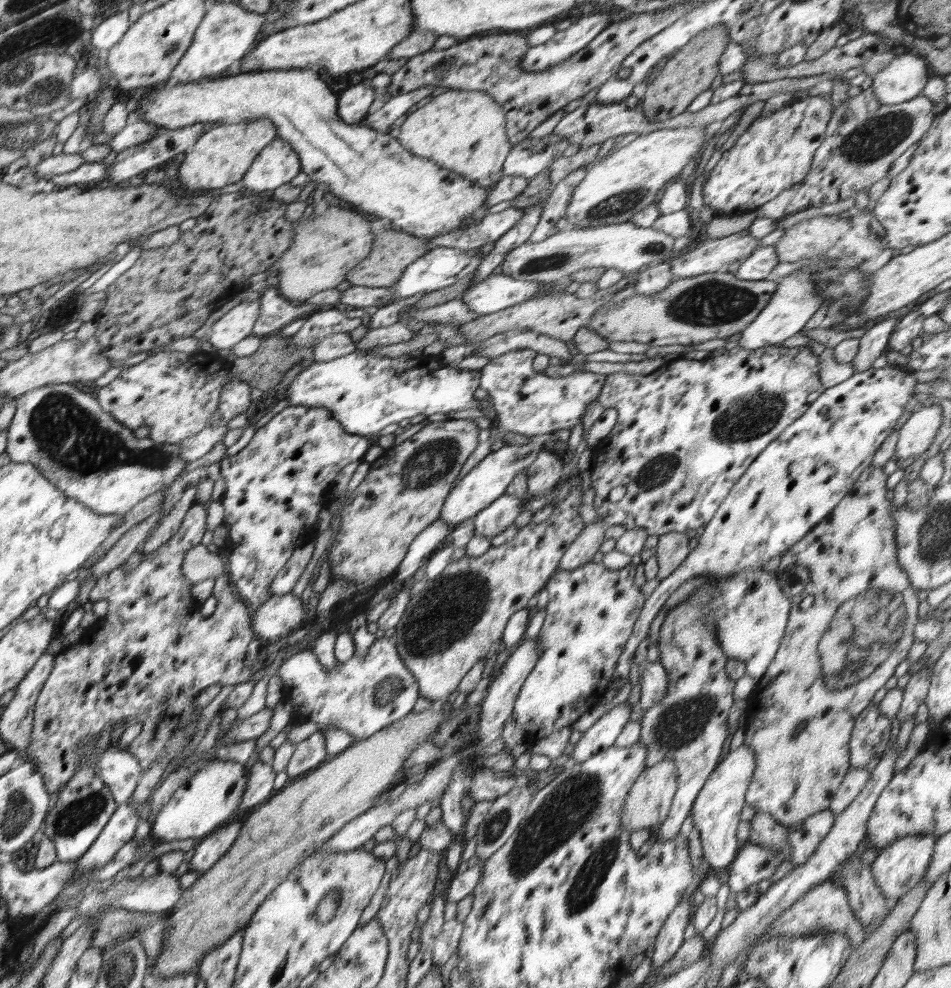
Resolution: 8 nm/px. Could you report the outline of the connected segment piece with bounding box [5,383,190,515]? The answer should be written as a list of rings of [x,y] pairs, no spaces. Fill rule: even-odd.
[[[54,383],[34,388],[16,398],[16,412],[7,427],[6,454],[11,462],[35,465],[70,498],[82,501],[86,508],[102,515],[124,515],[138,502],[163,486],[171,485],[189,464],[180,456],[180,445],[154,443],[150,437],[138,439],[126,425],[120,424],[101,407],[92,394],[79,390],[72,383]]]

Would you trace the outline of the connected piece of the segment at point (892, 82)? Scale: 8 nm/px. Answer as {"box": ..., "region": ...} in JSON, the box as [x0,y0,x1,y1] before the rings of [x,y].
{"box":[871,51,930,104],"region":[[[916,51],[894,57],[880,72],[871,77],[871,89],[882,104],[900,104],[922,95],[922,89],[930,78],[930,66]]]}

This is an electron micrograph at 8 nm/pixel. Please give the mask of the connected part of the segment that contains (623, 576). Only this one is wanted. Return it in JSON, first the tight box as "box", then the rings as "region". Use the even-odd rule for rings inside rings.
{"box":[513,562,647,736],"region":[[[588,562],[574,570],[558,568],[545,584],[549,601],[545,607],[544,623],[537,635],[542,654],[531,668],[513,706],[514,720],[526,736],[534,736],[540,730],[546,730],[544,736],[548,736],[558,731],[558,728],[572,727],[584,714],[590,713],[601,703],[647,599],[634,585],[636,567],[631,562],[624,568],[610,570],[601,562]]]}

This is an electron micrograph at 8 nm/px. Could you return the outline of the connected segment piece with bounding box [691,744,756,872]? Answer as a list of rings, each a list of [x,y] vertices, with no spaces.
[[[742,744],[736,750],[727,750],[718,767],[696,797],[691,808],[691,817],[702,841],[704,859],[708,861],[714,872],[728,868],[738,856],[740,847],[737,840],[737,826],[740,820],[740,811],[744,806],[746,790],[752,782],[756,770],[754,749]]]

